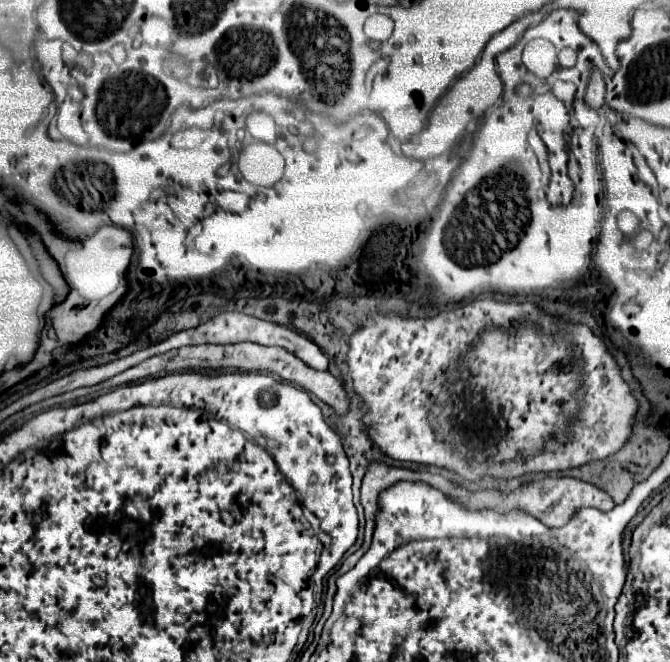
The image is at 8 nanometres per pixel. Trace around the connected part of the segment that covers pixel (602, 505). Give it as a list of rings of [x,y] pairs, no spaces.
[[[583,480],[583,508],[597,508],[597,510],[607,512],[613,506],[615,506],[615,502],[605,490]]]

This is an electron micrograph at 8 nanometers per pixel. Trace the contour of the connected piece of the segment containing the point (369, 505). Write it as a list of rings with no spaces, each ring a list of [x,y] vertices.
[[[371,462],[365,468],[363,484],[361,484],[361,504],[365,510],[367,524],[375,524],[377,512],[377,496],[383,488],[389,488],[393,482],[399,480],[415,480],[425,476],[425,470],[403,470],[403,468],[387,468],[385,462]]]

